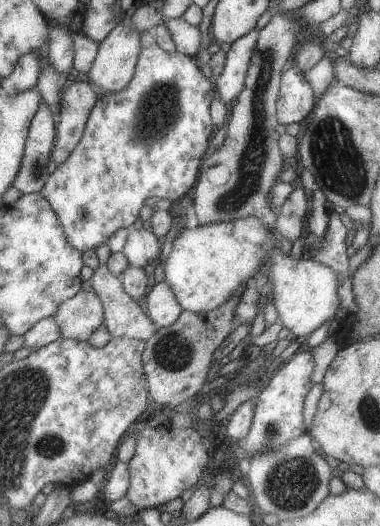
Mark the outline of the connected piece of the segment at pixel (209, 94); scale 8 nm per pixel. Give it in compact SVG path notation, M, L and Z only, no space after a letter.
M143 30L142 32L138 32L138 40L140 40L140 48L138 48L138 59L135 65L134 75L130 78L130 81L128 82L128 85L123 90L120 90L118 92L112 92L110 94L101 94L101 97L98 98L96 104L94 104L94 107L92 108L92 111L89 113L88 121L86 122L82 138L80 138L80 141L74 146L74 149L64 158L64 161L61 164L56 165L55 169L52 171L51 174L47 177L46 183L44 184L44 187L40 190L40 195L48 202L48 205L52 208L52 211L54 214L56 214L57 220L63 230L64 237L66 240L68 240L68 244L72 246L72 248L76 248L80 253L84 253L85 251L96 249L97 246L100 246L100 244L106 243L106 240L110 238L110 236L117 232L120 229L127 229L131 228L132 224L136 220L136 218L139 217L139 210L140 207L143 206L143 204L150 202L152 203L156 199L167 199L168 201L172 202L178 202L182 197L185 197L186 193L192 186L194 186L194 182L196 182L199 172L199 165L202 160L202 156L204 156L204 152L206 152L206 148L209 146L210 138L212 137L212 130L215 130L215 127L213 126L211 120L210 120L210 114L209 114L209 104L212 102L214 98L216 98L216 92L214 90L214 86L212 84L212 80L207 81L207 79L202 75L202 72L200 70L200 65L196 62L196 60L192 57L188 57L185 55L181 55L178 53L168 53L163 52L162 48L158 47L158 44L154 42L154 39L151 37L151 35L148 32L149 30Z

